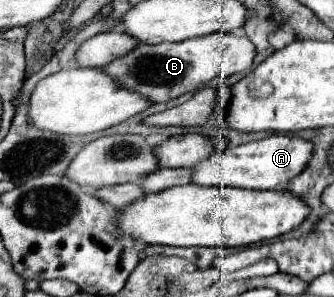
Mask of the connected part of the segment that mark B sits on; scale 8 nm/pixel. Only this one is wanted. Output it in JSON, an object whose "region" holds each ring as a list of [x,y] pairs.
{"region":[[[213,33],[207,37],[187,39],[171,45],[145,45],[139,43],[137,49],[125,57],[115,59],[105,71],[113,73],[125,89],[135,89],[145,97],[151,97],[153,103],[171,101],[183,93],[197,91],[201,85],[209,83],[215,77],[229,77],[251,67],[257,55],[255,45],[245,35],[235,33]]]}

